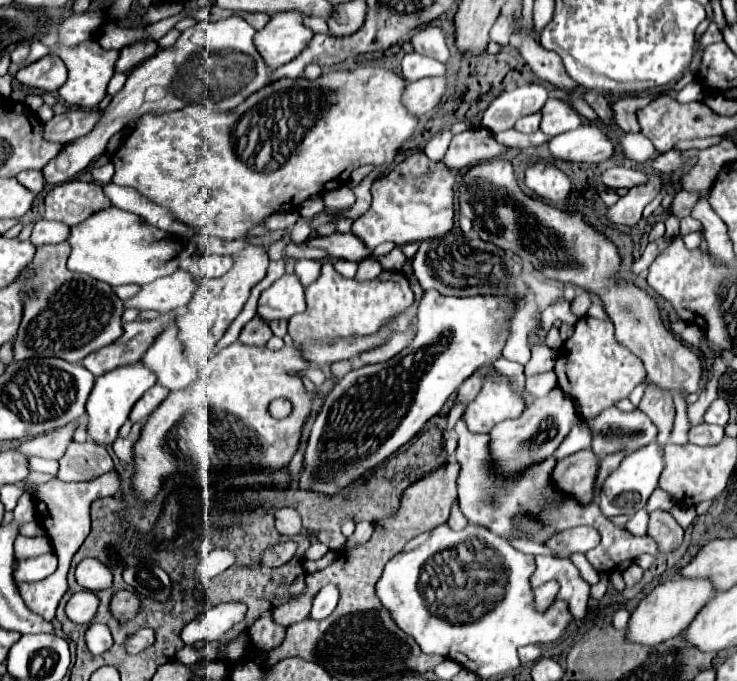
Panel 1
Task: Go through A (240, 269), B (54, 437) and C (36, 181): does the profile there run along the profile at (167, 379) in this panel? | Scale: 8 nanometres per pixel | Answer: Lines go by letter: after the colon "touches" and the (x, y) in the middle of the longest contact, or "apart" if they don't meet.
A: touches (179, 338)
B: apart
C: apart

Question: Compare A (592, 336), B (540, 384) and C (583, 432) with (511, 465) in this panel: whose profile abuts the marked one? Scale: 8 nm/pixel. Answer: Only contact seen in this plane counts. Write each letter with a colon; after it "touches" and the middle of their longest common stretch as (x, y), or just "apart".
A: touches (569, 399)
B: touches (546, 393)
C: touches (565, 437)

